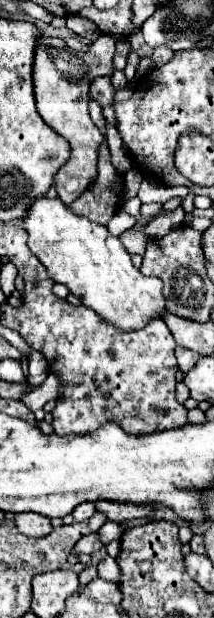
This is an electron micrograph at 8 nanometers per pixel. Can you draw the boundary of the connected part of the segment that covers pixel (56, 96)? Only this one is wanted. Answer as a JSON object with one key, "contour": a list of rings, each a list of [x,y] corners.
{"contour":[[[101,35],[89,53],[77,53],[65,45],[63,39],[43,37],[37,43],[35,65],[33,65],[33,83],[35,83],[35,101],[37,111],[43,121],[61,137],[65,137],[71,145],[69,161],[57,171],[55,185],[57,195],[65,205],[71,205],[75,199],[89,189],[93,179],[97,177],[97,155],[103,145],[103,133],[91,121],[87,111],[89,101],[89,85],[101,73],[113,73],[113,55],[115,55],[115,39],[111,35]]]}

